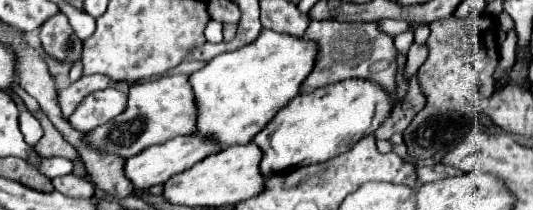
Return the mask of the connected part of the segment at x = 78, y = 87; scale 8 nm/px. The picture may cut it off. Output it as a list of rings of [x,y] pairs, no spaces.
[[[88,75],[88,77],[80,77],[76,83],[68,85],[66,89],[62,89],[58,93],[58,101],[62,107],[62,113],[66,115],[66,119],[74,113],[74,109],[82,103],[84,97],[88,97],[94,91],[100,89],[108,89],[108,87],[120,87],[122,83],[112,81],[108,75]]]

